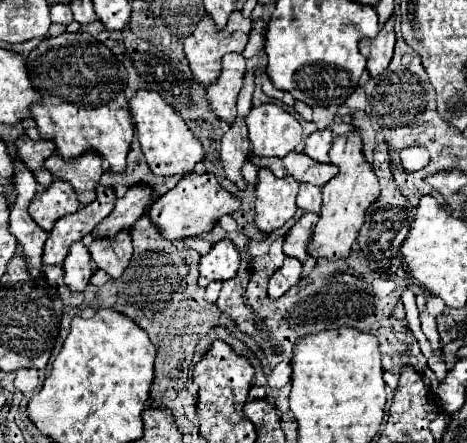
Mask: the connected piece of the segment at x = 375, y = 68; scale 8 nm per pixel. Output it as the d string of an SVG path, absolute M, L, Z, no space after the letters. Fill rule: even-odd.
M393 16L381 26L375 38L363 38L359 42L361 54L367 58L367 70L371 76L379 76L393 58L395 46L395 32L393 32Z

